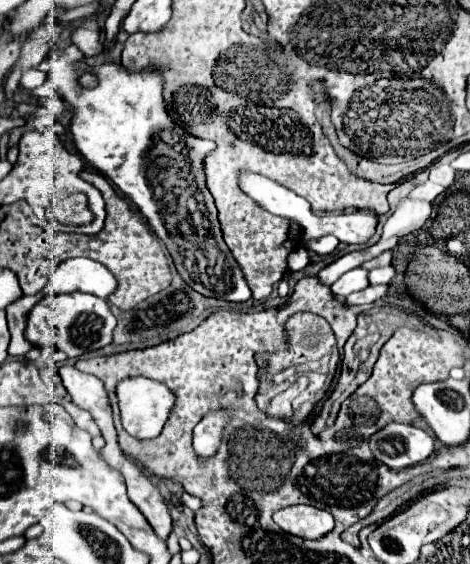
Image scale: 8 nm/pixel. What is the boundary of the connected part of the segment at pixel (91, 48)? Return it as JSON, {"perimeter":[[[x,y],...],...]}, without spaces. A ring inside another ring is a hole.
{"perimeter":[[[77,30],[77,46],[87,56],[97,56],[103,52],[103,44],[97,42],[97,30]]]}

